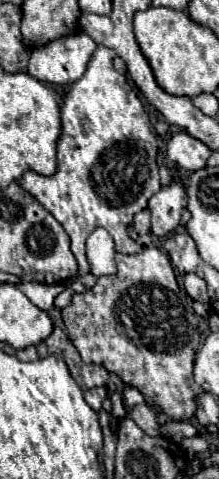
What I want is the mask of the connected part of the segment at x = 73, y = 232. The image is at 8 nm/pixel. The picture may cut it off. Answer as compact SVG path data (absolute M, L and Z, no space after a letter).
M97 46L89 64L85 76L81 76L77 82L73 82L71 90L63 98L61 106L61 136L57 140L57 172L53 176L41 176L31 170L23 174L19 184L37 198L57 222L65 228L65 232L71 238L71 252L75 254L79 262L79 276L85 276L91 272L87 256L85 256L85 240L95 228L105 228L113 240L115 250L123 254L135 254L141 250L129 236L127 226L131 224L133 216L147 208L147 200L161 188L159 184L159 170L157 170L157 140L151 132L151 124L147 118L147 112L137 98L135 90L127 82L123 74L117 74L113 68L115 52Z

